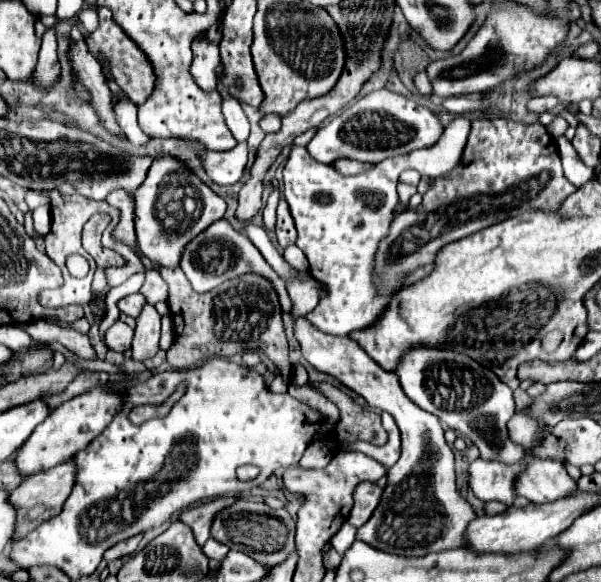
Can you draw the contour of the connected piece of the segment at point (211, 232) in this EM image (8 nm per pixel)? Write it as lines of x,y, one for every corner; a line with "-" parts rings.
226,219
214,221
204,233
196,235
184,247
180,267
182,267
184,275
188,277
192,289
198,291
198,293
208,293
214,287
222,285
222,281
236,279
236,277
242,277
242,275
248,275
248,273
260,275
260,277
264,277
266,281
270,281
274,285
274,289
276,289
276,293
280,297
282,313
292,315
292,301
290,301
290,297
286,293
284,281
280,281
280,277
276,277
276,273
272,273
272,267
264,261
264,257
260,257
260,251
252,245
252,241
248,241
248,237
244,233
236,231

